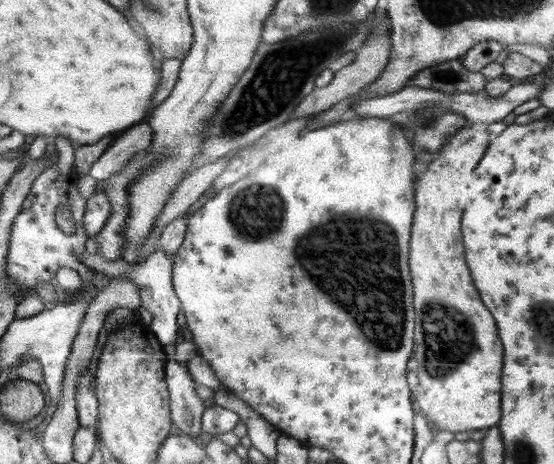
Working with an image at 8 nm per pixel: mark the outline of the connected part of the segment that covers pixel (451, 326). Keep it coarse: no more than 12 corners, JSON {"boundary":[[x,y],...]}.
{"boundary":[[467,124],[416,176],[415,391],[439,431],[501,419],[504,350],[466,264]]}

